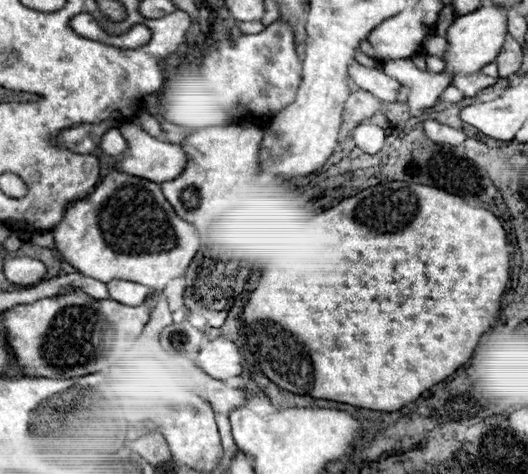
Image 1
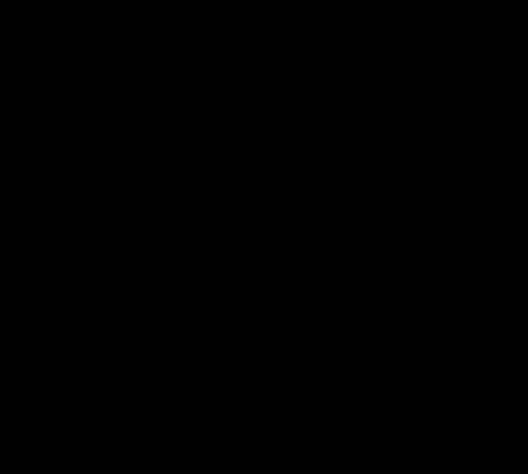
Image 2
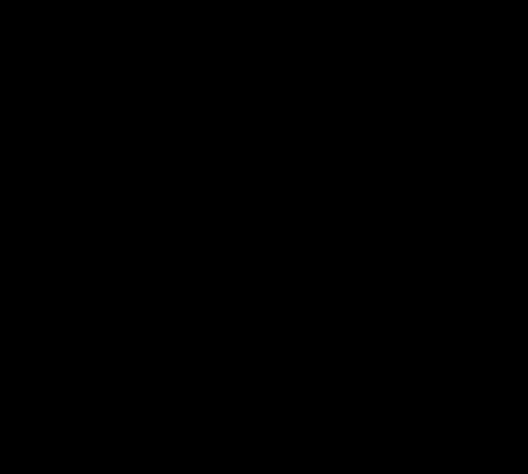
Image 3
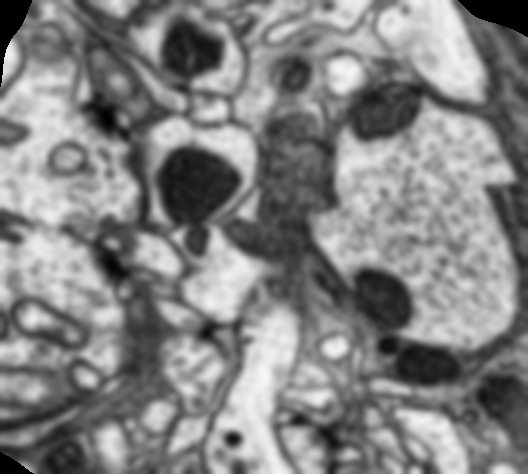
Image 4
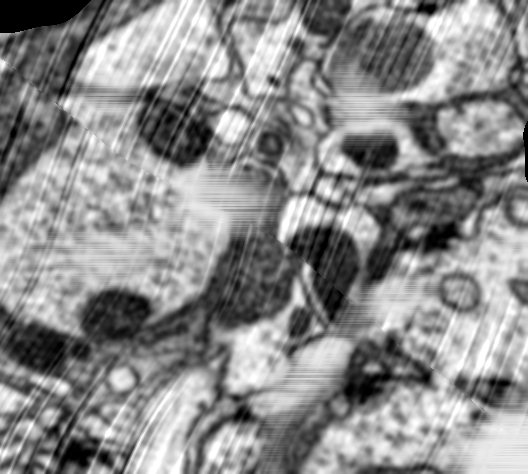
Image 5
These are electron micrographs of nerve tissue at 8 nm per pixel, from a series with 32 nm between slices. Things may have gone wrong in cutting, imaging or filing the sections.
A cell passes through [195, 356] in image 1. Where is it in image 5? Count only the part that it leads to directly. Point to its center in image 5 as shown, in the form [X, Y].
[232, 126]

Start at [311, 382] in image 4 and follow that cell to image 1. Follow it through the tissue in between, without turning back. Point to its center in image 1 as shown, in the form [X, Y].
[359, 105]

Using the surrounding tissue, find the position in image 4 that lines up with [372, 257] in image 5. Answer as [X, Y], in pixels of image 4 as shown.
[153, 159]

